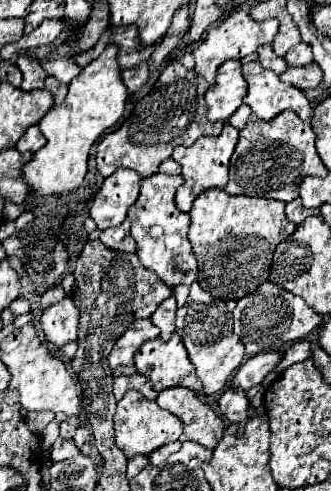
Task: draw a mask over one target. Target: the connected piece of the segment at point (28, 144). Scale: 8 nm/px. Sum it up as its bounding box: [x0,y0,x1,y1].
[17,126,47,152]

